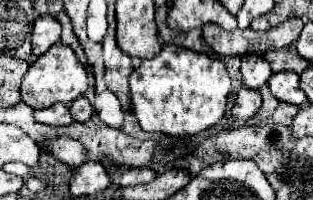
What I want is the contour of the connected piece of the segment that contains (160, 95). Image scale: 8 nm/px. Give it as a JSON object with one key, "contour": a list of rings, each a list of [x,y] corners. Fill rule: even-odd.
{"contour":[[[165,44],[153,58],[141,60],[141,66],[129,76],[133,114],[147,132],[171,136],[193,136],[217,124],[225,114],[231,78],[221,60],[183,46]]]}

